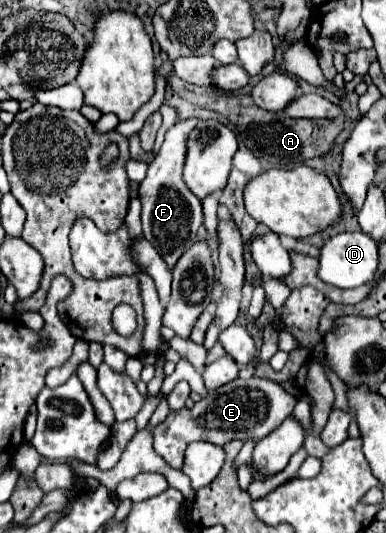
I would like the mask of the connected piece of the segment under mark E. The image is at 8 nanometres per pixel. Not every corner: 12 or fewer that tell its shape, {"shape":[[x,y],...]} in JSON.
{"shape":[[236,378],[170,412],[154,450],[182,468],[190,442],[262,440],[296,398],[264,378]]}

